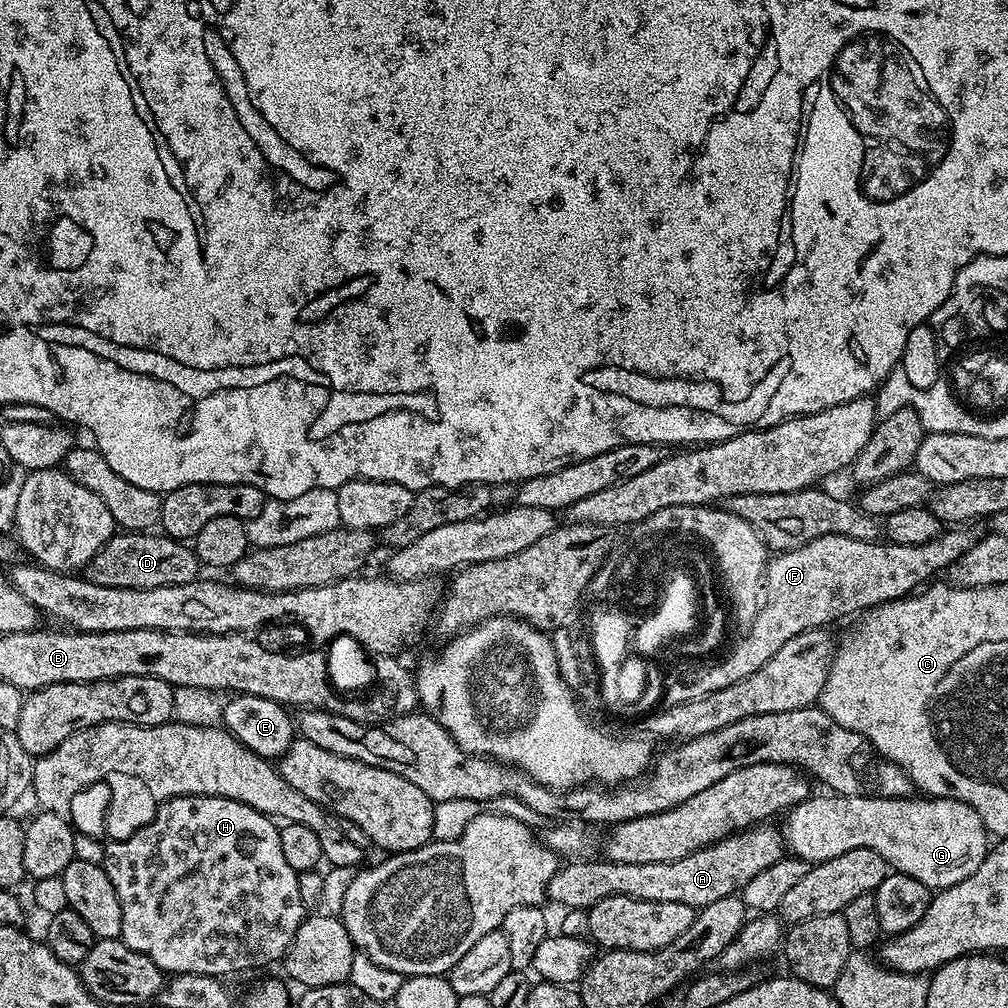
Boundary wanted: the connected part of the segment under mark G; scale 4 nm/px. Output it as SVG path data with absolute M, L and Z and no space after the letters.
M809 795L808 799L787 813L788 829L785 830L784 836L792 847L789 848L791 855L809 862L819 862L838 858L838 854L846 854L855 848L869 848L882 854L882 858L886 858L886 862L897 873L922 882L929 890L939 890L970 878L970 874L974 874L974 870L982 866L990 851L990 833L978 810L961 800L951 800L948 796L916 800L917 798L827 795Z

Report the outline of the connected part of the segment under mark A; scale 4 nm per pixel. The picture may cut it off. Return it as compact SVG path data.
M753 826L743 832L717 840L707 848L691 852L686 858L674 862L642 862L623 864L607 858L580 860L565 863L550 878L548 883L549 901L561 904L561 909L592 908L607 896L633 896L650 902L682 902L694 909L704 908L743 889L754 874L762 867L760 856L771 857L772 832L768 826Z

